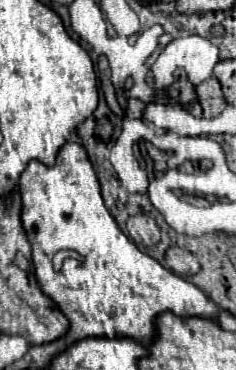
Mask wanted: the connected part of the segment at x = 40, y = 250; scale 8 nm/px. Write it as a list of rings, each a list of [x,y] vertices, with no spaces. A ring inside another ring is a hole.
[[[65,142],[57,154],[57,162],[53,166],[43,166],[39,160],[31,160],[25,172],[19,178],[19,194],[23,200],[21,220],[27,232],[27,238],[33,248],[33,266],[35,276],[39,270],[39,286],[41,290],[61,308],[61,312],[69,318],[71,328],[65,336],[75,344],[87,336],[107,336],[107,338],[131,338],[149,348],[157,338],[155,320],[163,312],[173,312],[179,318],[209,318],[217,320],[219,306],[195,284],[183,280],[181,276],[173,274],[171,270],[163,268],[155,258],[143,254],[117,226],[113,216],[109,214],[107,206],[101,198],[101,186],[93,164],[87,158],[87,152],[77,142]],[[59,250],[75,250],[79,252],[85,262],[79,264],[77,260],[65,260],[63,270],[55,272],[51,258]]]

